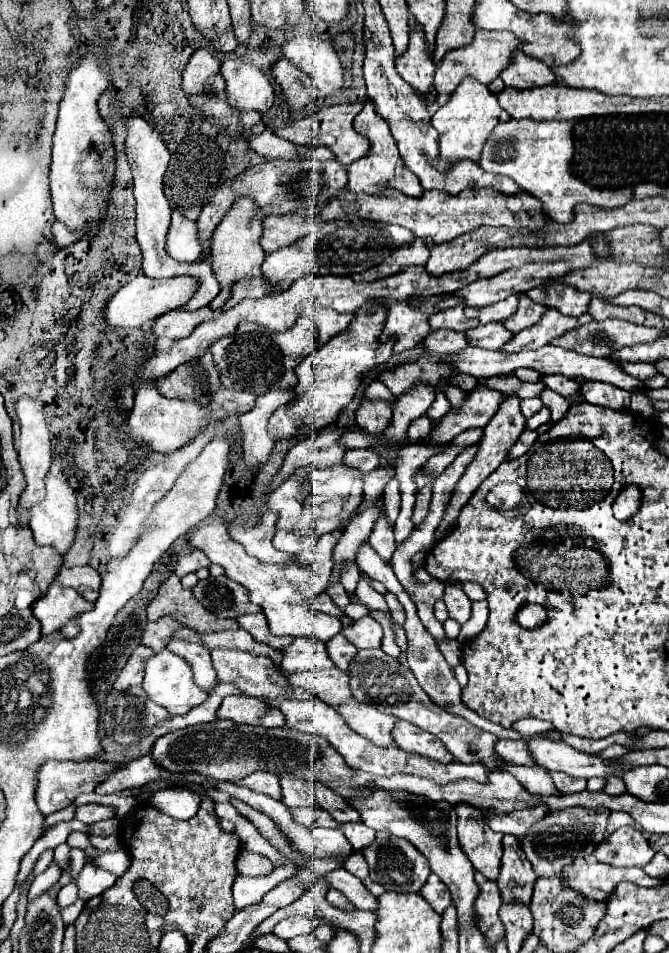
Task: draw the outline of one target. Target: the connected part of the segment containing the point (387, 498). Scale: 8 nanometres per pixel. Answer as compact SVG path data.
M390 480L384 490L384 502L386 502L386 516L394 522L400 512L400 496L398 496L398 480Z

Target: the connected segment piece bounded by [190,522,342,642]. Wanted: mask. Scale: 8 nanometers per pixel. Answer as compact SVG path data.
M202 522L190 534L190 544L194 548L200 548L212 560L212 564L220 564L226 570L226 576L230 576L234 582L250 590L250 600L262 606L272 634L294 636L294 638L306 636L306 638L318 638L322 642L336 636L342 630L342 624L334 616L310 609L310 601L306 600L326 591L326 584L334 566L332 552L336 542L338 542L338 534L332 532L320 538L308 552L298 554L294 562L264 564L248 556L246 550L228 536L228 530L224 524Z

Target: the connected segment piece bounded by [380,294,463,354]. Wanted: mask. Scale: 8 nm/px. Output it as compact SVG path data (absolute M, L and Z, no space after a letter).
M444 294L424 298L422 308L410 308L406 302L396 302L388 312L380 342L386 342L390 336L396 336L394 352L400 354L404 350L410 350L430 334L428 318L434 312L440 312L442 308L451 308L461 303L463 303L462 298Z

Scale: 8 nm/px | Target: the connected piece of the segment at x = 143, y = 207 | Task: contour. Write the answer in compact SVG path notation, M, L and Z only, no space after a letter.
M130 116L130 120L126 122L126 158L130 162L130 170L134 176L134 198L136 198L136 240L142 248L144 254L144 264L142 264L142 272L150 278L172 278L172 276L194 276L200 280L200 288L198 292L190 298L188 304L194 304L194 308L202 308L208 306L220 292L220 286L212 274L210 262L196 262L196 264L186 264L186 262L176 262L174 258L170 258L164 250L166 244L166 232L170 226L170 204L164 196L162 190L162 178L164 172L168 168L170 162L170 152L166 148L166 144L162 142L162 138L158 136L158 132L140 116Z

